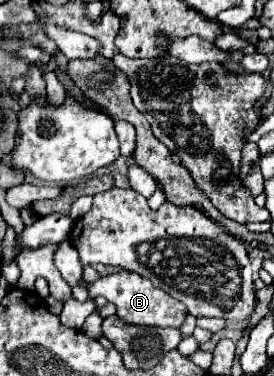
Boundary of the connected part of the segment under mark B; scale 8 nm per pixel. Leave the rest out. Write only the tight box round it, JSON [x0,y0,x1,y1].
[88,271,188,327]

